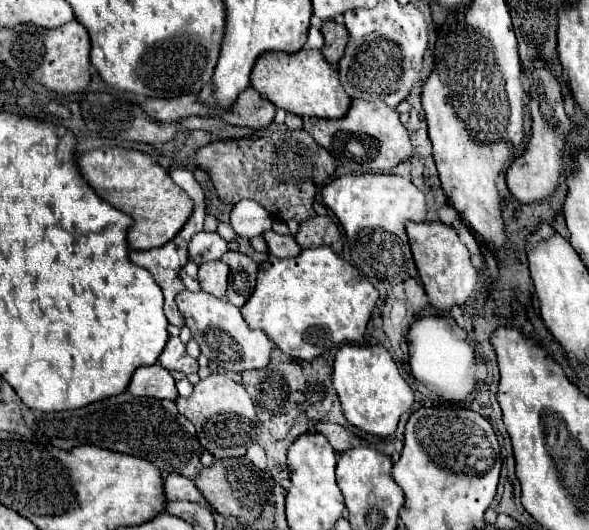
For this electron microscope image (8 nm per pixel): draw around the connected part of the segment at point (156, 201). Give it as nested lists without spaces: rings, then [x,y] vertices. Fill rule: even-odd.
[[[119,146],[97,148],[79,154],[77,168],[99,198],[135,220],[127,230],[127,242],[131,250],[151,250],[167,244],[183,228],[191,214],[191,198],[187,198],[187,194],[175,186],[167,170],[155,164],[153,158],[145,152]]]

